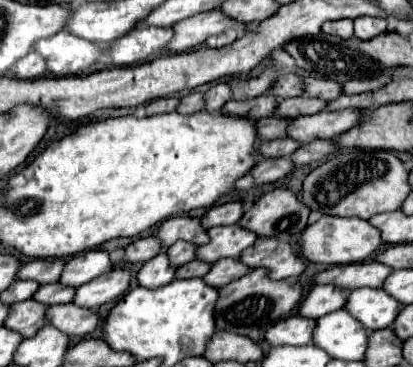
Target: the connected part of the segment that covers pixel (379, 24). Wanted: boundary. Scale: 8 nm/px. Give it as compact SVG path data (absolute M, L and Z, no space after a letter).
M357 17L355 19L355 37L373 39L387 31L387 19L383 17Z

